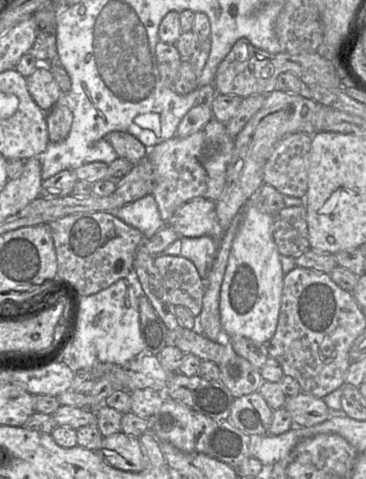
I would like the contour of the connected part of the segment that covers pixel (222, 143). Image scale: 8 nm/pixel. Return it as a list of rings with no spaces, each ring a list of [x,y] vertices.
[[[213,118],[201,130],[186,138],[175,136],[148,149],[146,157],[155,172],[155,187],[151,195],[166,224],[181,205],[193,198],[203,197],[217,201],[225,185],[234,141],[229,136],[226,125]]]

